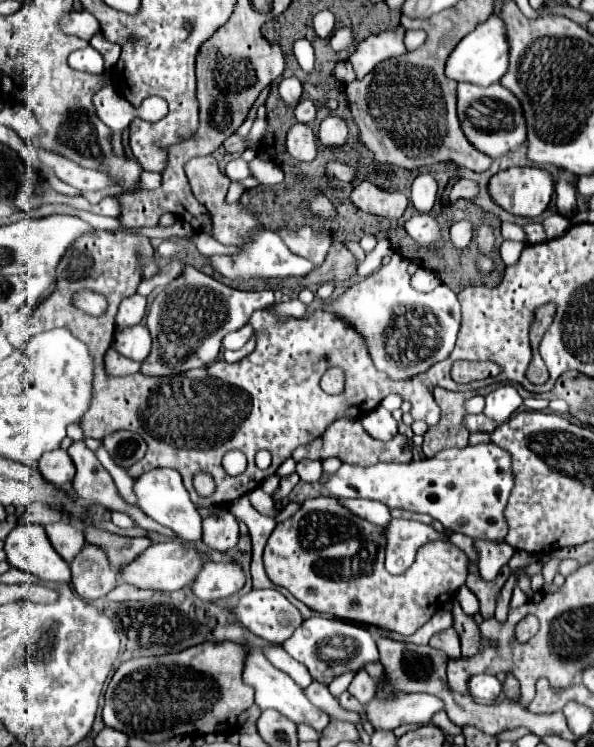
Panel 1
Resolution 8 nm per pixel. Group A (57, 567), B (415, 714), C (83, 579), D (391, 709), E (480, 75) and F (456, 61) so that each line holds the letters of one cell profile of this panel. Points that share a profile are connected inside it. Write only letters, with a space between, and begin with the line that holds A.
A
B D
C
E F

